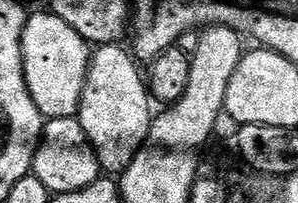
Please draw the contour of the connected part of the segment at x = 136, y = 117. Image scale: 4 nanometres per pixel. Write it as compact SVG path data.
M118 43L100 44L92 51L77 113L77 119L81 122L89 142L95 148L99 167L107 174L121 174L129 166L129 162L133 162L133 158L139 153L149 134L153 119L153 111L151 112L153 97L145 83L144 73L143 76L139 73L140 65L134 55L126 47L123 47L124 49L119 47Z

